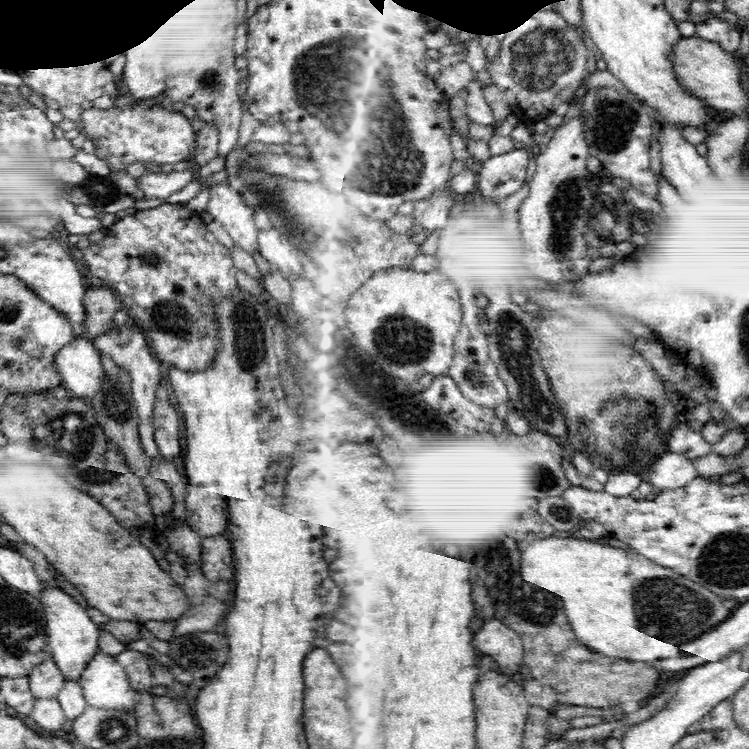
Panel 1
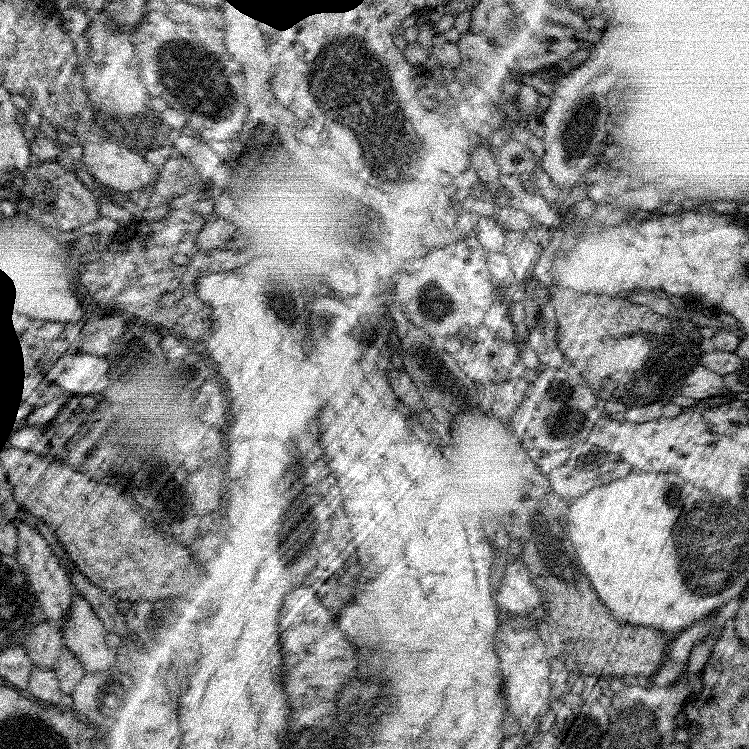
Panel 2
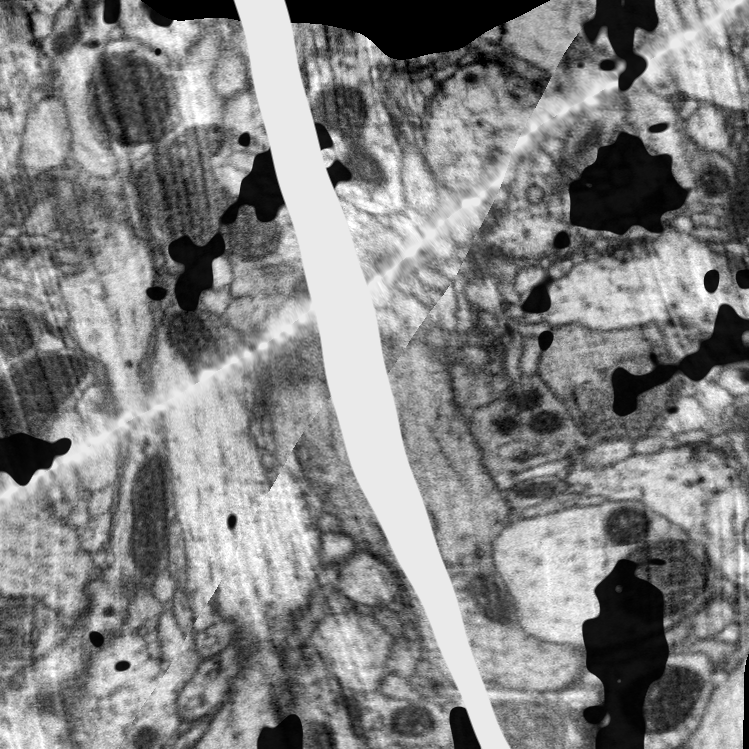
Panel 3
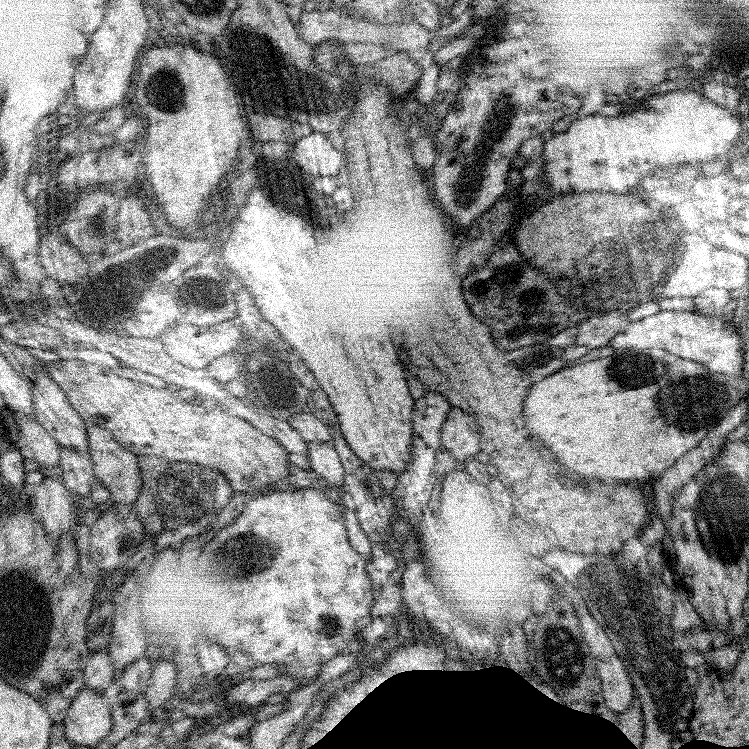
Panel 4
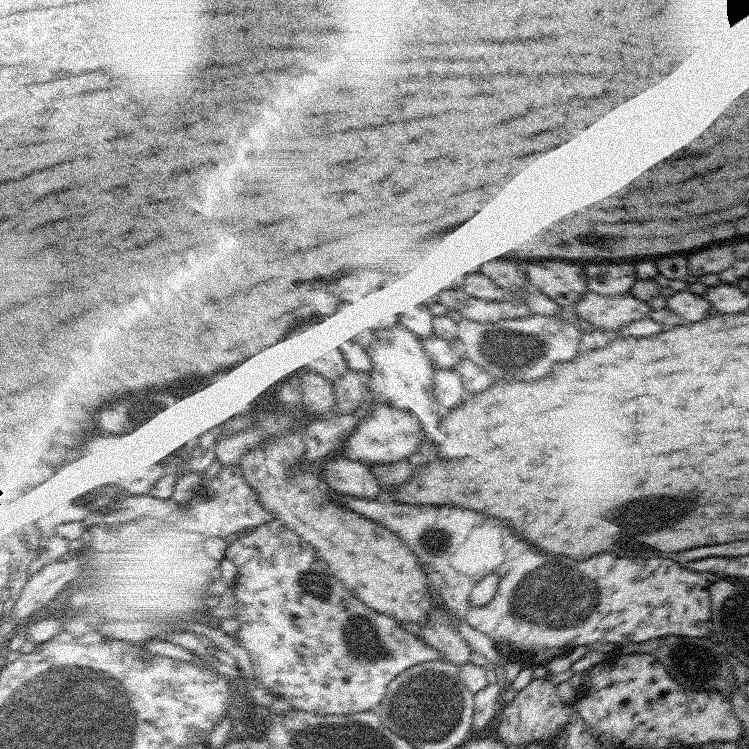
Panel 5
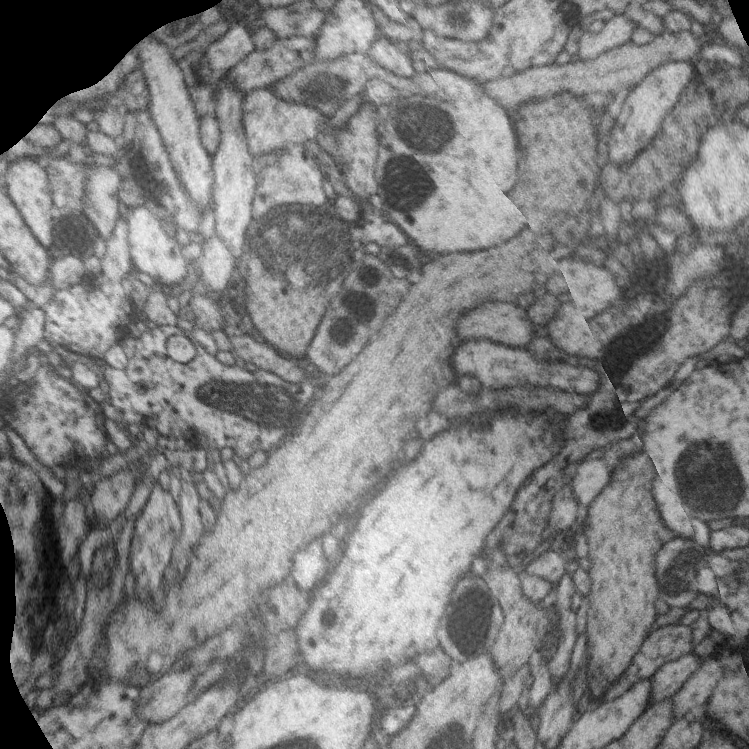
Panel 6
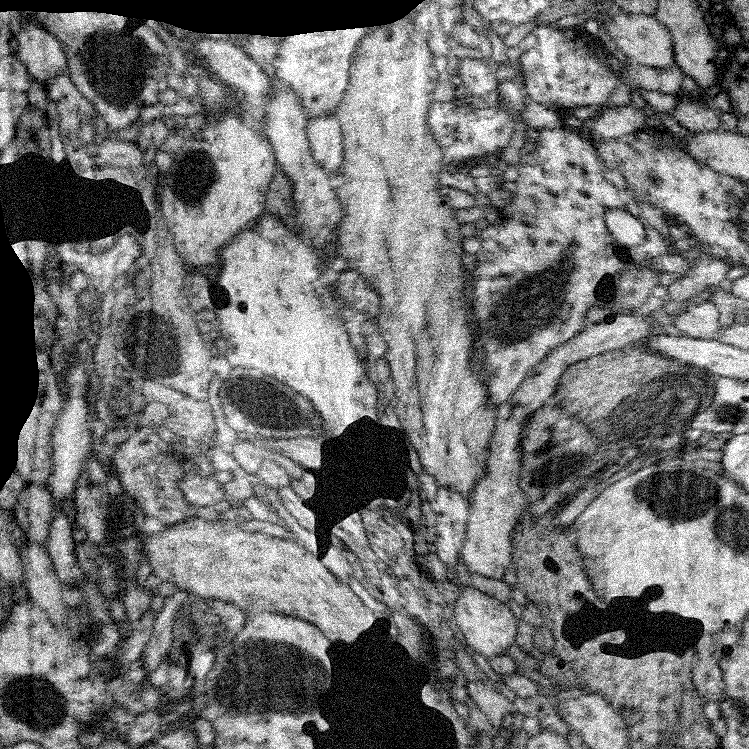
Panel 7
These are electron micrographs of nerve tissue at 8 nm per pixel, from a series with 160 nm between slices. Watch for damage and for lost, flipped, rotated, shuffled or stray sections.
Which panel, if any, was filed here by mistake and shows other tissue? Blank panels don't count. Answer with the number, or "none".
5

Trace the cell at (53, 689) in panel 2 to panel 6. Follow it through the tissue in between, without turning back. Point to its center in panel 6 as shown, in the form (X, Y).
(697, 688)

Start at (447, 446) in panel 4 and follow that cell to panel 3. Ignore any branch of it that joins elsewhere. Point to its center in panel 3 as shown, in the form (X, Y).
(367, 585)

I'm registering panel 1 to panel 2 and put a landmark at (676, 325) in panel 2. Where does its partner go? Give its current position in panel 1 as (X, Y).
(662, 392)

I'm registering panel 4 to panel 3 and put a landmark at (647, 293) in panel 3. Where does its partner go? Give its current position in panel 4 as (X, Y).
(655, 149)

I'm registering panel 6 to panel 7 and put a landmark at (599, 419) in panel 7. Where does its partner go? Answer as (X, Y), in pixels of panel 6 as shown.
(336, 292)

